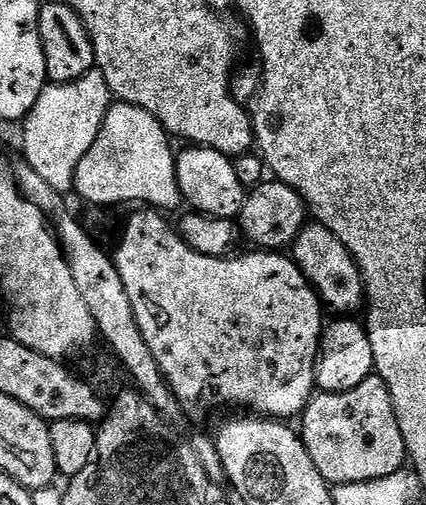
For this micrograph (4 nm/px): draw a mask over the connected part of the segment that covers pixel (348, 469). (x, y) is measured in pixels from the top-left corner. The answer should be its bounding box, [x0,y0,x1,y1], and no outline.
[302,373,406,485]

